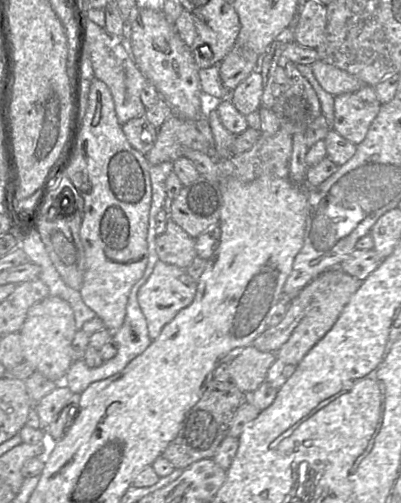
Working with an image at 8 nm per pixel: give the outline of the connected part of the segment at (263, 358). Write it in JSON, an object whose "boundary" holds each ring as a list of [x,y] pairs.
{"boundary":[[[251,344],[230,362],[230,381],[245,394],[252,394],[266,381],[267,372],[275,360],[276,353],[260,351]]]}

